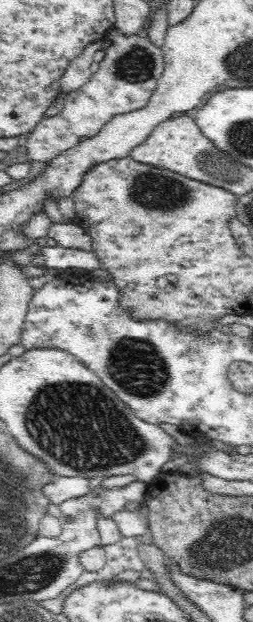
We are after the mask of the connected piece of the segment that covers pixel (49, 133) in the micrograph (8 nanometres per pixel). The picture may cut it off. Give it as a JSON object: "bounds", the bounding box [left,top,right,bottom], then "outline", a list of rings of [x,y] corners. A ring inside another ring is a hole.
{"bounds":[25,26,163,162],"outline":[[[109,26],[103,32],[101,41],[105,41],[105,60],[97,64],[99,68],[95,70],[95,76],[91,76],[79,90],[63,92],[63,110],[58,112],[57,109],[41,118],[35,126],[31,126],[31,132],[25,133],[25,150],[31,160],[47,162],[57,152],[63,152],[83,138],[97,134],[99,128],[115,114],[131,113],[147,107],[153,86],[163,70],[161,48],[143,34],[123,34],[116,26]]]}

